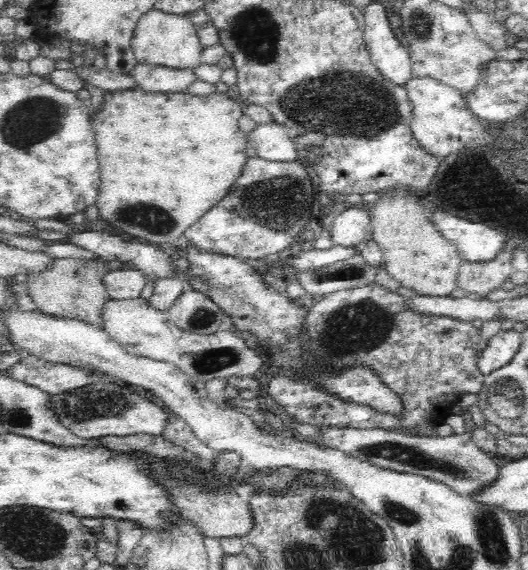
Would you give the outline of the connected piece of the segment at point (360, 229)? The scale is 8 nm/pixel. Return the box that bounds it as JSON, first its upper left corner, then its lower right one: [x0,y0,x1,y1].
[330,206,371,246]

